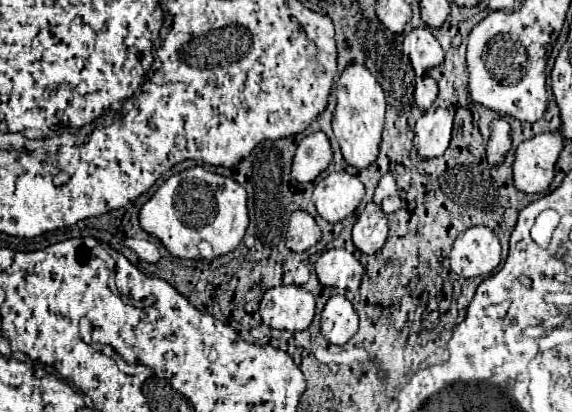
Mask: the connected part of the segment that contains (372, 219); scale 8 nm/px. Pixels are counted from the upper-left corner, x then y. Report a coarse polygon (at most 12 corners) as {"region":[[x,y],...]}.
{"region":[[366,204],[352,242],[364,254],[382,250],[388,238],[386,214]]}

